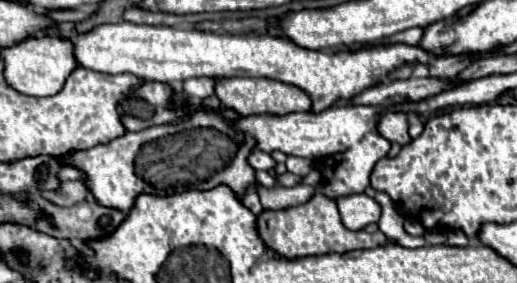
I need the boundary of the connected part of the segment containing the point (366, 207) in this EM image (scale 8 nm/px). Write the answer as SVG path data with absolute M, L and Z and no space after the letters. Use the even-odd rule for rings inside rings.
M364 193L338 199L338 211L342 225L350 231L360 231L380 219L380 205Z

